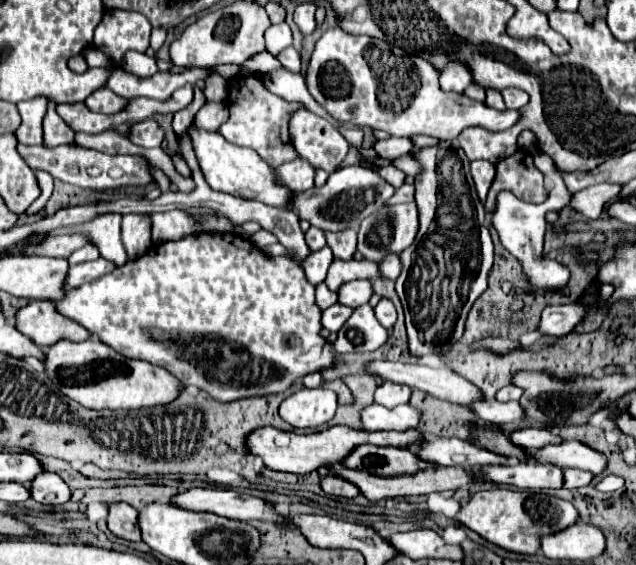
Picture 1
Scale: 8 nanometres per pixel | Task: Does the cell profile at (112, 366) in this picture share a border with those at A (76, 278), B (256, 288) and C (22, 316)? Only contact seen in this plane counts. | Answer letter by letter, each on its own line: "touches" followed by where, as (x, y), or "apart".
A: apart
B: touches (136, 359)
C: touches (70, 340)

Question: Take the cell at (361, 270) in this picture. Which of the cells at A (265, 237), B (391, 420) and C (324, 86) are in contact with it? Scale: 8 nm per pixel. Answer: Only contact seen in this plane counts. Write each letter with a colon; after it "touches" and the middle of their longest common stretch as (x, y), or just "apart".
A: apart
B: apart
C: apart

